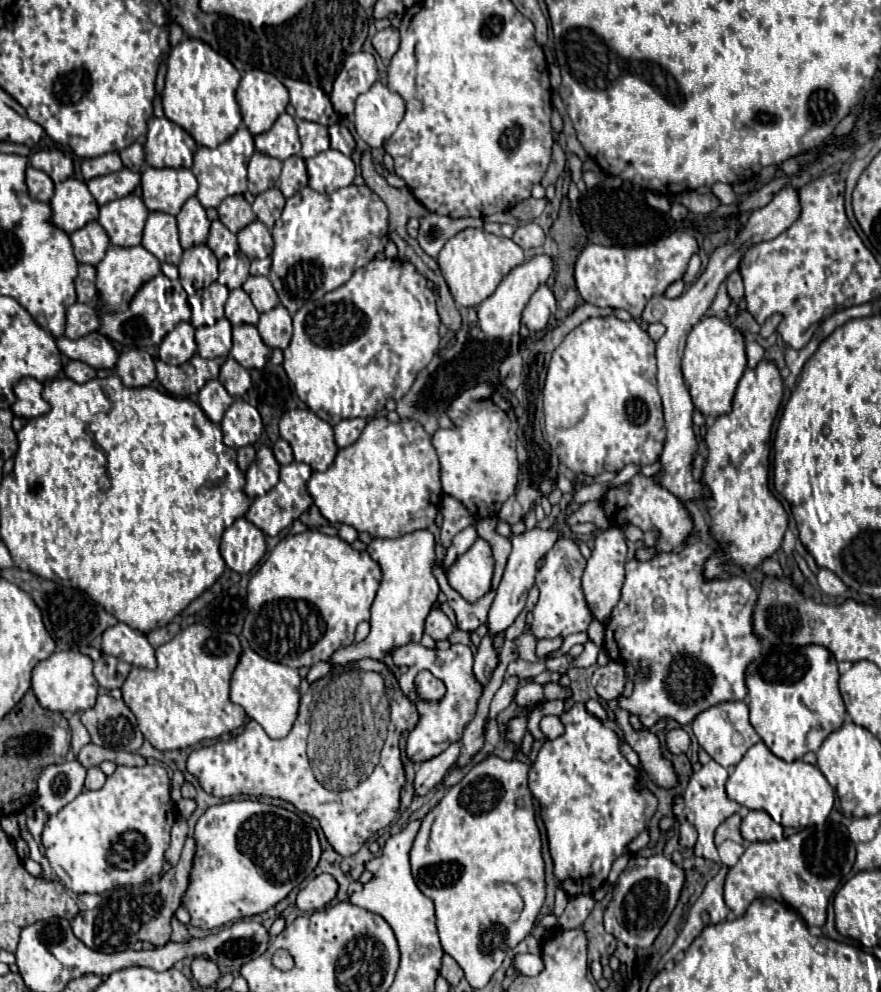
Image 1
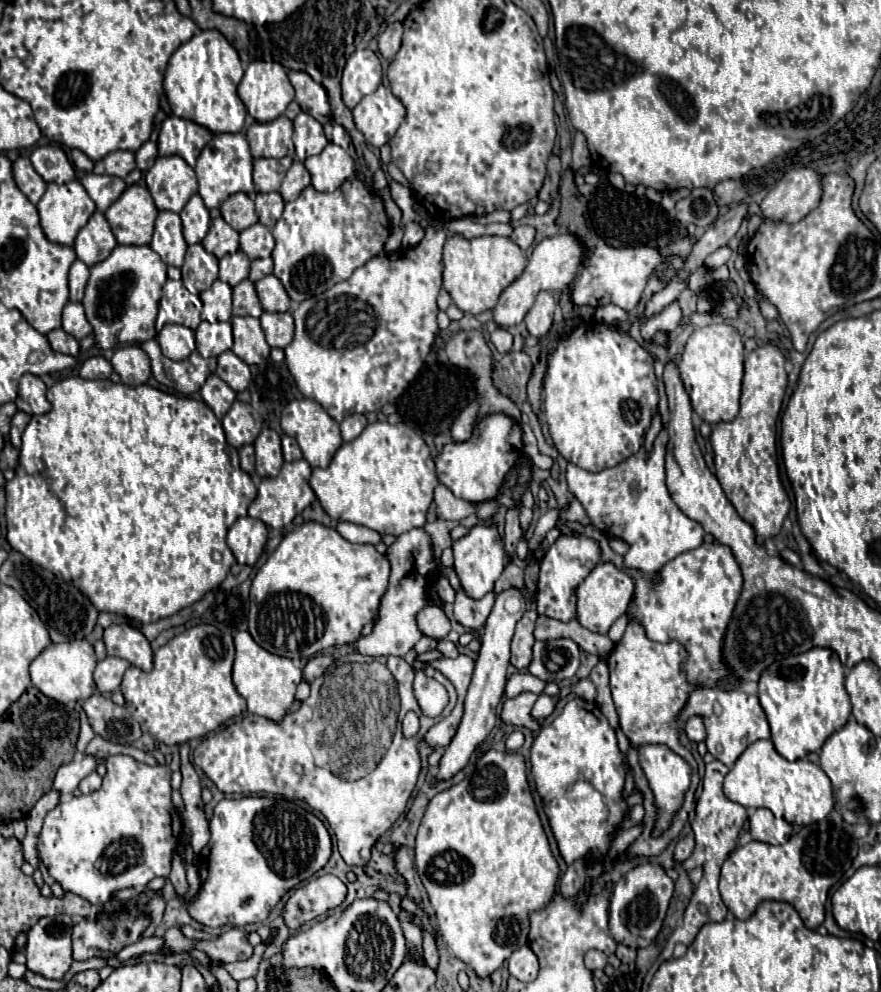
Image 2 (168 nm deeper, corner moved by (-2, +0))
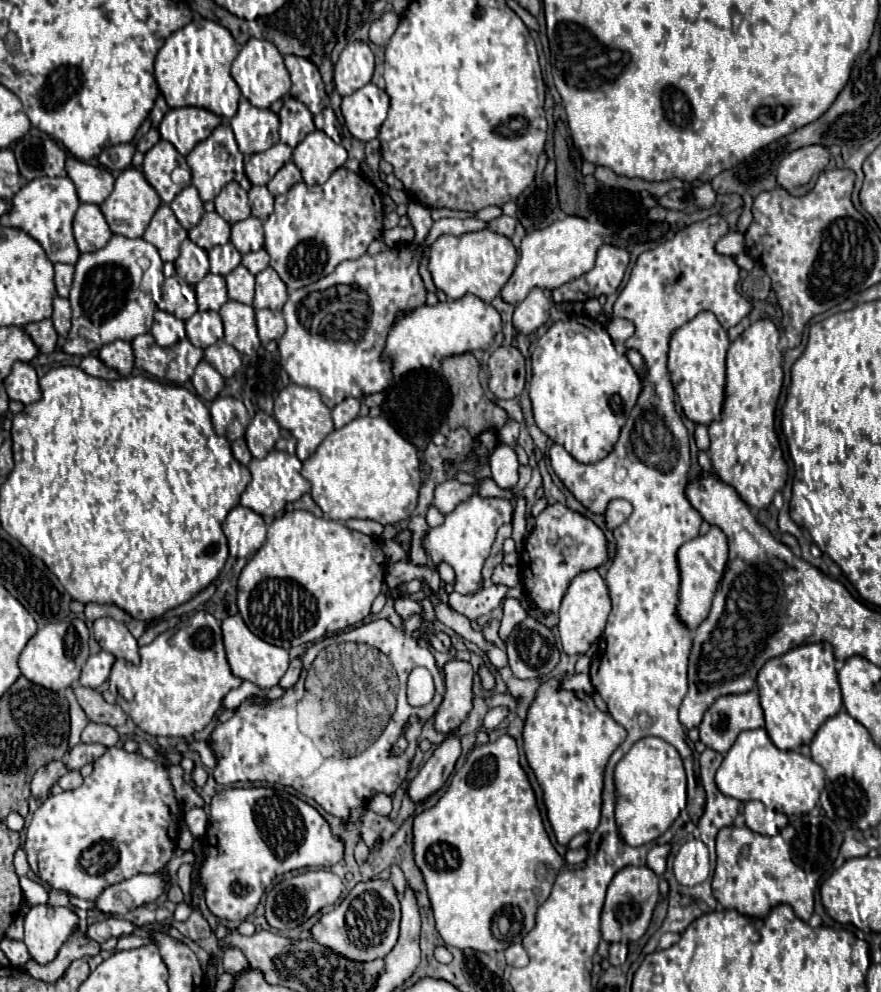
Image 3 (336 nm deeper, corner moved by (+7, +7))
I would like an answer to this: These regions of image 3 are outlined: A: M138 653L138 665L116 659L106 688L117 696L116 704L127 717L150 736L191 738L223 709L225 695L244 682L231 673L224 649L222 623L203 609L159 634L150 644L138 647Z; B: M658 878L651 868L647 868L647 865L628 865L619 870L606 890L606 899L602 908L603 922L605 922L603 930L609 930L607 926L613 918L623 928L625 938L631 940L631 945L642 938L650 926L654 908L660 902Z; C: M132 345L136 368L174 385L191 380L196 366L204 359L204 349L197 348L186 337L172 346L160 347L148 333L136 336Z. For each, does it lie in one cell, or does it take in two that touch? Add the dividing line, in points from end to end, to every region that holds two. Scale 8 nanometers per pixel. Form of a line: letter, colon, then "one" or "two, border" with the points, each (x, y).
A: one
B: one
C: one

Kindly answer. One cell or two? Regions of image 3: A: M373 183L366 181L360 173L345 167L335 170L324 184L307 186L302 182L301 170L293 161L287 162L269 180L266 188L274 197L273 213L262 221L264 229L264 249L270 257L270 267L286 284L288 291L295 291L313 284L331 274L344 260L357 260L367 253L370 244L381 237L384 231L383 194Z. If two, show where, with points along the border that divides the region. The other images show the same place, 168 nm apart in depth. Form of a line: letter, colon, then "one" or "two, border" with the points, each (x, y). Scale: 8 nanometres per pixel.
A: two, border (301, 181), (287, 190), (274, 197)

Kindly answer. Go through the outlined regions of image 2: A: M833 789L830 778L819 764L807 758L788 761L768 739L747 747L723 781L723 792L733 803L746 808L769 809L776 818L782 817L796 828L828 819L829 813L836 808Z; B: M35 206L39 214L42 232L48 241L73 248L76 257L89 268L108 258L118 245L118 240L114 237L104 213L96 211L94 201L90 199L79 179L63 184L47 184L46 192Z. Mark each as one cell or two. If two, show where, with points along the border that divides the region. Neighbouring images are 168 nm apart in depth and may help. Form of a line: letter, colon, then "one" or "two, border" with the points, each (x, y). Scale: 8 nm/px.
A: one
B: two, border (95, 210), (75, 236), (73, 247)

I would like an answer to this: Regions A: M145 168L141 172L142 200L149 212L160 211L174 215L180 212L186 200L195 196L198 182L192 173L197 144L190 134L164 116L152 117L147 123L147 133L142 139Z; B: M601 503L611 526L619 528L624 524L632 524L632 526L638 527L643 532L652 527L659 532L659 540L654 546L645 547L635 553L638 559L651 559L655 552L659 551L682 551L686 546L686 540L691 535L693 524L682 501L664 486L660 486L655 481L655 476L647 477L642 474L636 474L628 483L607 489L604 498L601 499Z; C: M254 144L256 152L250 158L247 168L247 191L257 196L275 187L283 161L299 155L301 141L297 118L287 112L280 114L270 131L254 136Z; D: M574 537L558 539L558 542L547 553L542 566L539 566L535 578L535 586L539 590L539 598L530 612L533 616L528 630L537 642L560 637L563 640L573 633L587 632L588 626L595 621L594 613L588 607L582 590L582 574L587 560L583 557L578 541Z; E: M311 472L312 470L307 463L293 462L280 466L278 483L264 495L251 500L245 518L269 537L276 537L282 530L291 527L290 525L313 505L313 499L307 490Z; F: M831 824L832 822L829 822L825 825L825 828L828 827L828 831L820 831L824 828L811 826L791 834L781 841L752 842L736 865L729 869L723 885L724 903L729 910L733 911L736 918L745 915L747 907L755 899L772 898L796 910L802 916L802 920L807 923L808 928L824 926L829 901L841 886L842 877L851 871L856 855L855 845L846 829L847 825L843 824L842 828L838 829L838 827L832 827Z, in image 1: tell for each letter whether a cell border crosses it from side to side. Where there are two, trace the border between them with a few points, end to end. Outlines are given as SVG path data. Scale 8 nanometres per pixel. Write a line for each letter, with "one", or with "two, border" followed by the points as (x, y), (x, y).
A: two, border (145, 166), (168, 167), (190, 168)
B: one
C: two, border (256, 150), (278, 158), (282, 162)
D: one
E: one
F: one

